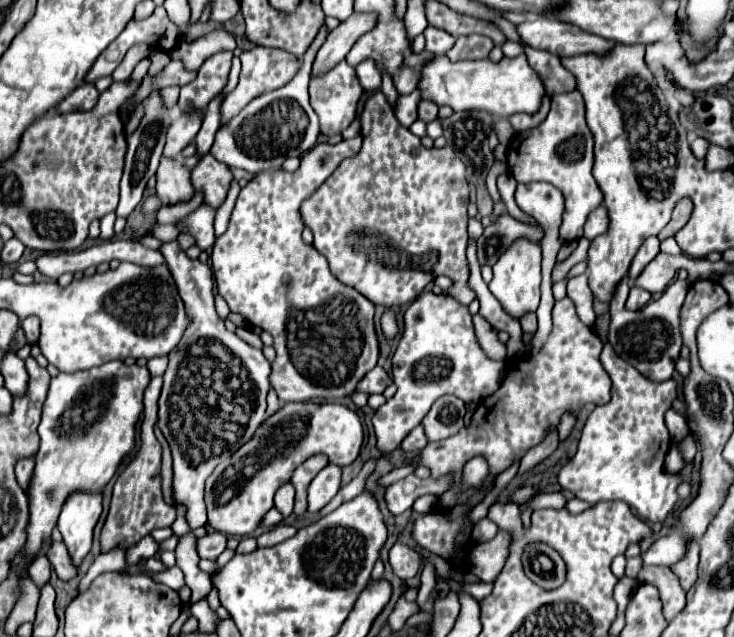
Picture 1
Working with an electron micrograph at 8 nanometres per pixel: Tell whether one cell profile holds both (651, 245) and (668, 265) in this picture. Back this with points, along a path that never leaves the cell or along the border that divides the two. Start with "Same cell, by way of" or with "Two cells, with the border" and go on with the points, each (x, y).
Two cells, with the border (633, 286), (639, 272), (642, 272), (646, 265), (651, 263), (660, 252)

